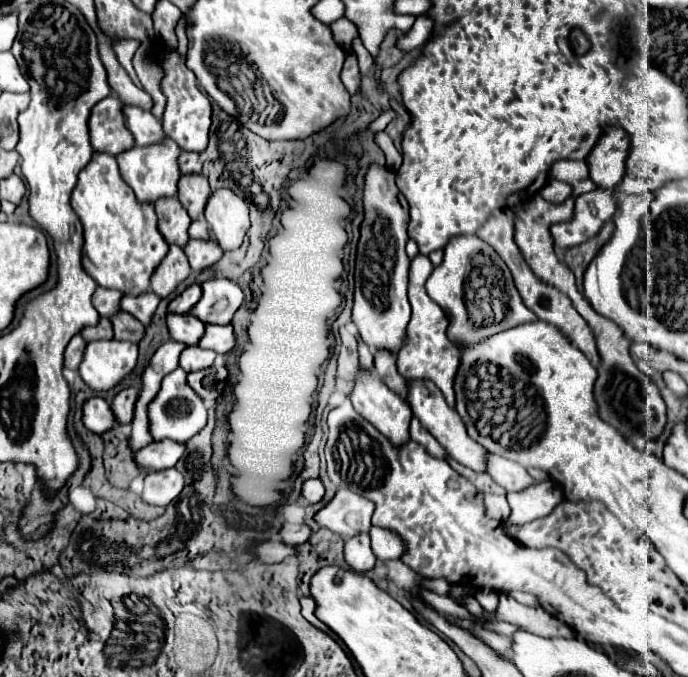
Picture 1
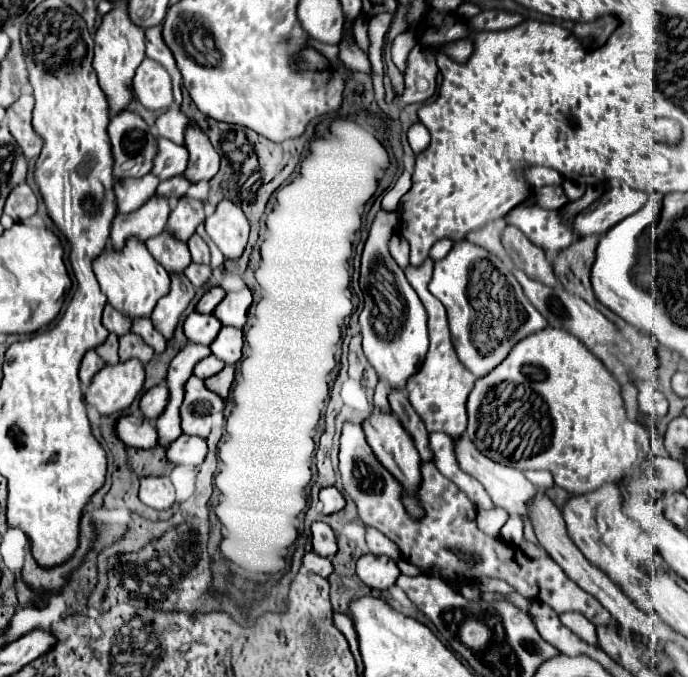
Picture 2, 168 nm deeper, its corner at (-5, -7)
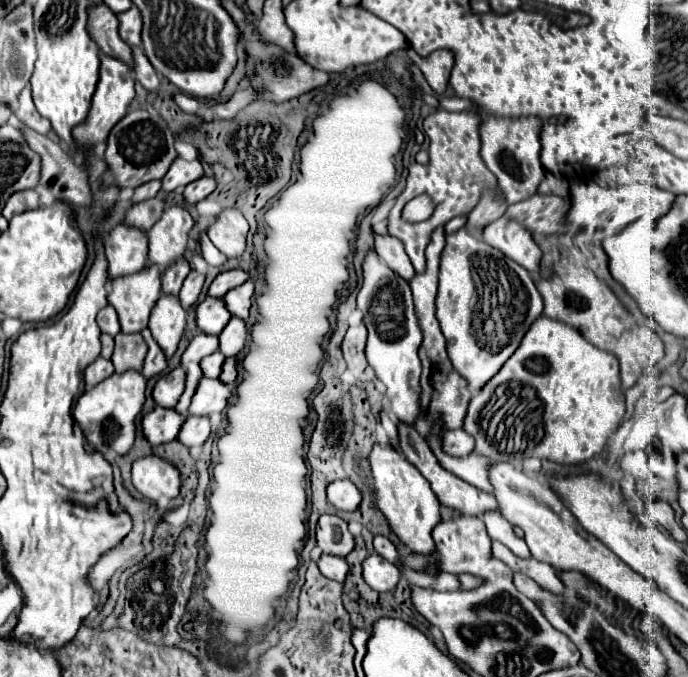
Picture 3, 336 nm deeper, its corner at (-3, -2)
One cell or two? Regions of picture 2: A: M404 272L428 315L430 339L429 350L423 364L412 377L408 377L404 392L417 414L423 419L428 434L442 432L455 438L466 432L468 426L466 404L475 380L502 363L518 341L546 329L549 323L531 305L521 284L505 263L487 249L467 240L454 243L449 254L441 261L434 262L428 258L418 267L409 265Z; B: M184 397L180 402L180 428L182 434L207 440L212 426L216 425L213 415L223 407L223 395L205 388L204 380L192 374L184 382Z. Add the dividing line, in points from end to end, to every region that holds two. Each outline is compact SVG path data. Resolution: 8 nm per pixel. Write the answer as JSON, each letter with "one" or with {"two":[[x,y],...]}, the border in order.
{"A":{"two":[[434,262],[427,288],[444,306],[450,339],[458,360],[477,377]]},"B":"one"}

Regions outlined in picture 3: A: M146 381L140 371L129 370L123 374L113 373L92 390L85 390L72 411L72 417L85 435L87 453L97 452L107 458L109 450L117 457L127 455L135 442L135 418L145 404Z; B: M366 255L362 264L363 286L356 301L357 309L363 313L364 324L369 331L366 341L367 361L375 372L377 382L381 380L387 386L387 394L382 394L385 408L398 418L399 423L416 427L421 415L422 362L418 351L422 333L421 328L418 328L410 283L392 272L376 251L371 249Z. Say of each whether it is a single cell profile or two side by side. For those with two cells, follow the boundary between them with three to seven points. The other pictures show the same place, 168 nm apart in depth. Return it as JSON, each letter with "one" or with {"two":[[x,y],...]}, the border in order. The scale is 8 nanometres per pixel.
{"A":"one","B":"one"}

